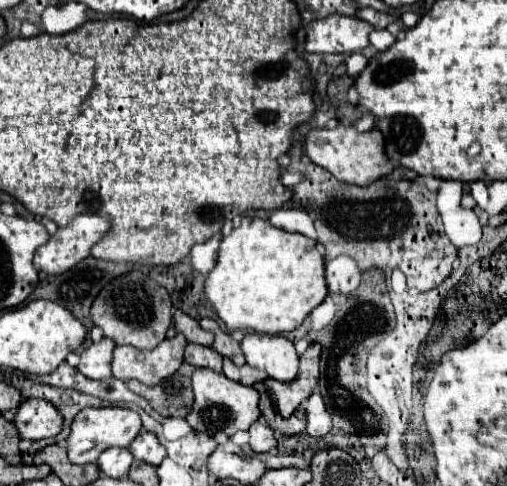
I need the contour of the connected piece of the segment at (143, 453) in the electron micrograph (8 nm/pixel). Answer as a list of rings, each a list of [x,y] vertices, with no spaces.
[[[143,430],[131,444],[131,454],[137,458],[137,460],[143,460],[147,464],[153,464],[153,466],[159,466],[163,462],[163,458],[167,456],[167,450],[165,446],[159,442],[157,434],[147,434],[147,430]]]

